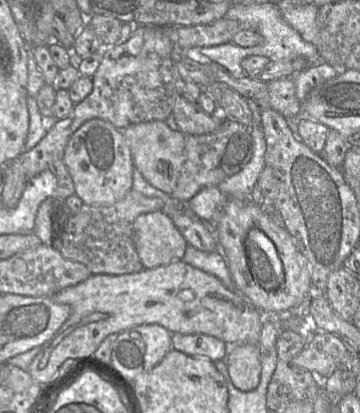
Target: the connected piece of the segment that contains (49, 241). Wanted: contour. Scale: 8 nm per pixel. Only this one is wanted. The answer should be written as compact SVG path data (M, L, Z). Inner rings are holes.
M49 197L39 206L33 232L43 244L60 251L64 229L70 216L63 199Z

